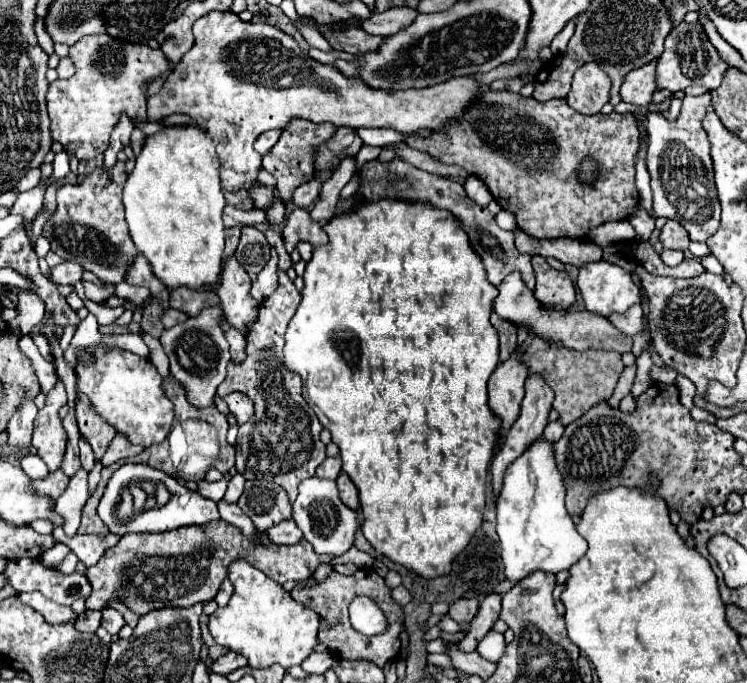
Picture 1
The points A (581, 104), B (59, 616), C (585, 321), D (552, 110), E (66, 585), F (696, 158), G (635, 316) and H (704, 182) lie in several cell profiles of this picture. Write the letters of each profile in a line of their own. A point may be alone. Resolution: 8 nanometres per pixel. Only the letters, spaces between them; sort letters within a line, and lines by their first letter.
A
B
C
D
E
F H
G

